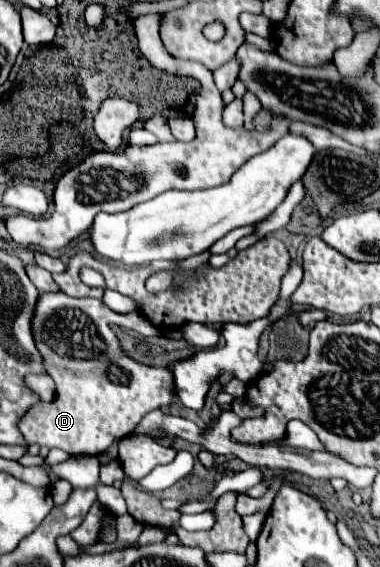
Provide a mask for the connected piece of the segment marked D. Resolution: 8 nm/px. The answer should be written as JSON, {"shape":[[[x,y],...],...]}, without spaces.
{"shape":[[[39,292],[31,330],[37,350],[43,356],[43,368],[57,384],[57,398],[51,404],[35,404],[31,406],[21,420],[17,422],[19,432],[23,434],[27,446],[39,444],[41,448],[61,448],[71,456],[77,454],[103,454],[115,440],[123,438],[119,442],[119,462],[127,478],[139,480],[147,472],[157,465],[172,462],[178,450],[171,446],[161,446],[149,436],[131,434],[135,426],[141,422],[141,418],[161,406],[171,406],[175,402],[175,386],[173,386],[173,374],[165,366],[145,366],[129,356],[123,354],[117,336],[109,328],[107,322],[95,322],[93,320],[93,306],[87,302],[89,298],[71,298],[63,292]]]}

